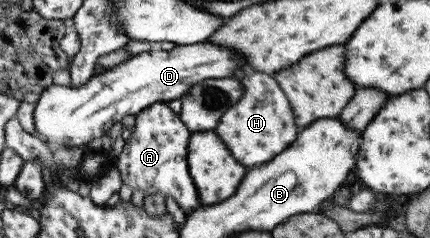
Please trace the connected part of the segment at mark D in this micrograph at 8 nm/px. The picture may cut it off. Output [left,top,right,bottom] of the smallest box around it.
[33,42,240,149]

